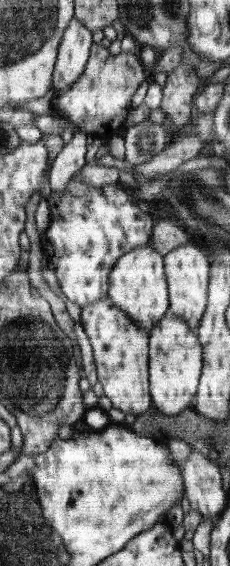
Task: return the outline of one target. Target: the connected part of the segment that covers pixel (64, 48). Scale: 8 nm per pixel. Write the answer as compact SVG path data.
M73 16L59 42L57 59L53 68L55 96L60 96L84 72L93 45L93 33Z

